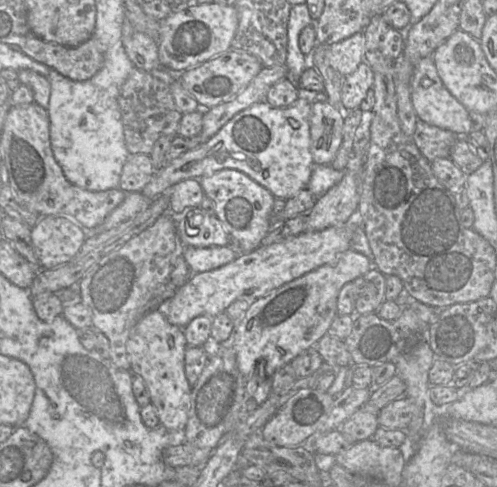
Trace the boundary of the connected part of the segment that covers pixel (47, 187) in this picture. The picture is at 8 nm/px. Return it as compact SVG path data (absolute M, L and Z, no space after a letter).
M35 102L11 107L5 118L1 147L2 161L7 167L9 185L17 202L42 217L60 216L83 229L91 229L100 225L127 194L119 187L88 191L70 183L53 155L48 111Z

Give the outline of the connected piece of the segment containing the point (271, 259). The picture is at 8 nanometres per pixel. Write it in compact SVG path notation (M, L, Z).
M358 211L342 225L333 226L316 232L302 232L299 235L286 238L267 246L259 246L250 253L237 257L232 262L217 269L193 273L188 281L179 287L174 295L163 304L163 313L169 323L184 328L197 316L214 317L226 310L235 300L244 300L253 303L255 300L268 295L286 283L289 283L306 273L326 264L332 264L337 258L350 249L352 233L357 225L362 226L362 218Z

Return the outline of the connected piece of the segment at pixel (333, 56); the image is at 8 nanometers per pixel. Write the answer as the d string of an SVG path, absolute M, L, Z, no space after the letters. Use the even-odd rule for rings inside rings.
M363 32L331 44L326 49L330 66L343 77L353 73L364 60L365 38Z

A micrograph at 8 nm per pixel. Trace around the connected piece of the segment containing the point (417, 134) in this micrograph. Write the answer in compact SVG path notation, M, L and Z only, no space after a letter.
M418 119L413 134L413 141L415 142L417 148L422 153L422 155L429 162L432 162L436 158L450 158L451 148L456 142L458 137L464 137L464 136L458 136L449 130L429 125L426 122Z

